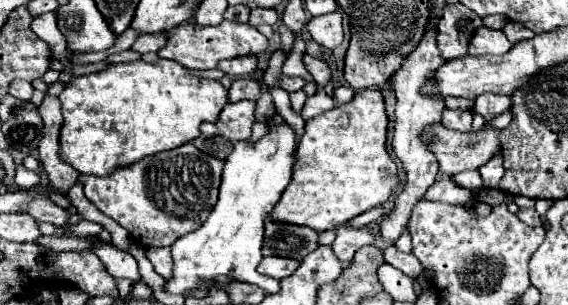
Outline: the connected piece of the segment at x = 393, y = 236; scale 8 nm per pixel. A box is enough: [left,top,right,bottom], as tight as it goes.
[378,26,444,244]

